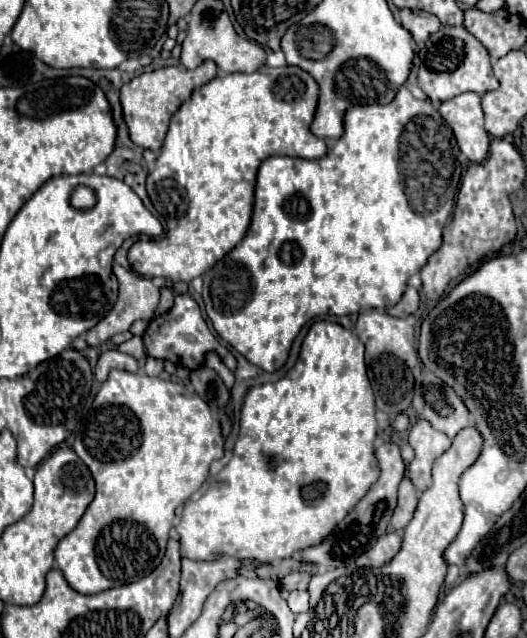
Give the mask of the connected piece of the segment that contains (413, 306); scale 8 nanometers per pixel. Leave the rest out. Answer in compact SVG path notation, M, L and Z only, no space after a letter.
M408 288L404 292L402 300L396 306L392 306L388 310L388 314L390 316L396 316L396 318L406 318L406 316L414 314L418 310L418 306L420 306L420 294L418 294L418 290L416 288Z

